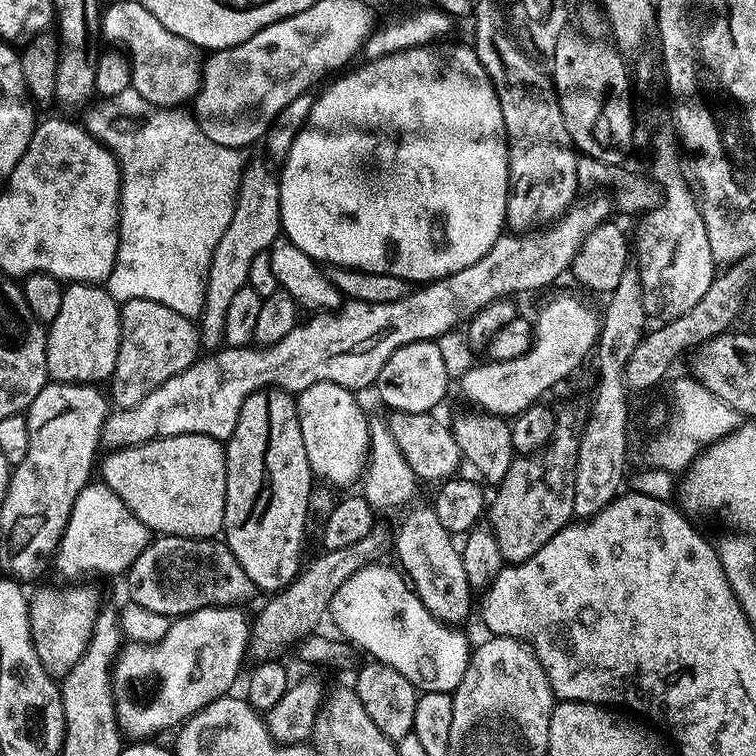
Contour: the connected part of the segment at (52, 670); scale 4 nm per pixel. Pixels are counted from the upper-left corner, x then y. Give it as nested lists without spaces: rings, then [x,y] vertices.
[[[32,592],[28,605],[32,641],[42,658],[42,666],[54,678],[63,678],[82,658],[90,642],[94,617],[92,596],[88,592]]]

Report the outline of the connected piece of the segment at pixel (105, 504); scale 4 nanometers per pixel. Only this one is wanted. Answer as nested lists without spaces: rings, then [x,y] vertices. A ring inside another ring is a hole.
[[[86,487],[75,499],[66,530],[52,560],[55,573],[61,579],[70,582],[83,579],[84,576],[76,572],[76,568],[88,568],[91,575],[123,573],[131,568],[135,561],[132,556],[132,524],[120,524],[120,512],[116,512],[117,499],[118,494],[108,488],[105,492],[95,493],[88,492]],[[59,564],[64,564],[64,568],[56,568]]]

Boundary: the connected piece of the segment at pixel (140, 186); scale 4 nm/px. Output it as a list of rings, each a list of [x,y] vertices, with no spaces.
[[[133,88],[122,90],[122,94],[118,94],[109,100],[100,98],[95,102],[87,105],[89,108],[85,110],[84,117],[82,117],[83,126],[90,135],[101,140],[115,153],[122,169],[120,246],[116,255],[114,270],[108,275],[106,281],[107,290],[118,302],[133,300],[134,298],[146,298],[150,302],[162,302],[162,306],[170,306],[170,310],[178,310],[178,314],[183,316],[199,317],[200,311],[204,308],[204,291],[208,281],[210,262],[214,258],[214,250],[218,246],[218,242],[222,242],[222,234],[226,234],[226,226],[230,226],[230,218],[234,214],[236,195],[240,189],[240,175],[242,175],[246,167],[245,153],[239,148],[218,146],[218,142],[206,138],[206,134],[200,131],[199,124],[196,123],[191,115],[183,116],[180,113],[183,111],[180,110],[158,108],[156,105],[146,102],[146,98],[142,98],[142,94],[138,94]]]

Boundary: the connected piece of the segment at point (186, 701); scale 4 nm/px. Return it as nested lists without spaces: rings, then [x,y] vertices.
[[[217,606],[190,612],[173,619],[164,639],[157,644],[125,643],[115,664],[117,685],[133,684],[140,688],[149,680],[144,696],[124,696],[116,701],[116,714],[121,733],[141,732],[148,738],[151,732],[163,728],[175,729],[188,717],[219,696],[233,691],[232,683],[240,672],[244,651],[250,648],[250,616],[240,606]]]

